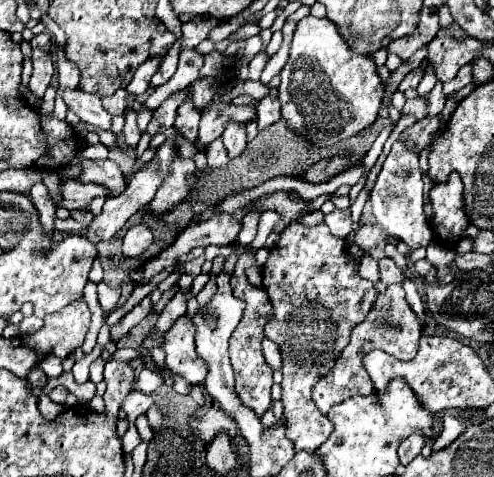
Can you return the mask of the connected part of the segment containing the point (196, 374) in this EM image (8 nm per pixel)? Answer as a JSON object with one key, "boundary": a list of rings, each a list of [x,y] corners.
{"boundary":[[[180,316],[164,334],[162,350],[166,352],[166,368],[182,374],[190,384],[200,384],[206,378],[206,364],[194,350],[194,328],[190,316]]]}

